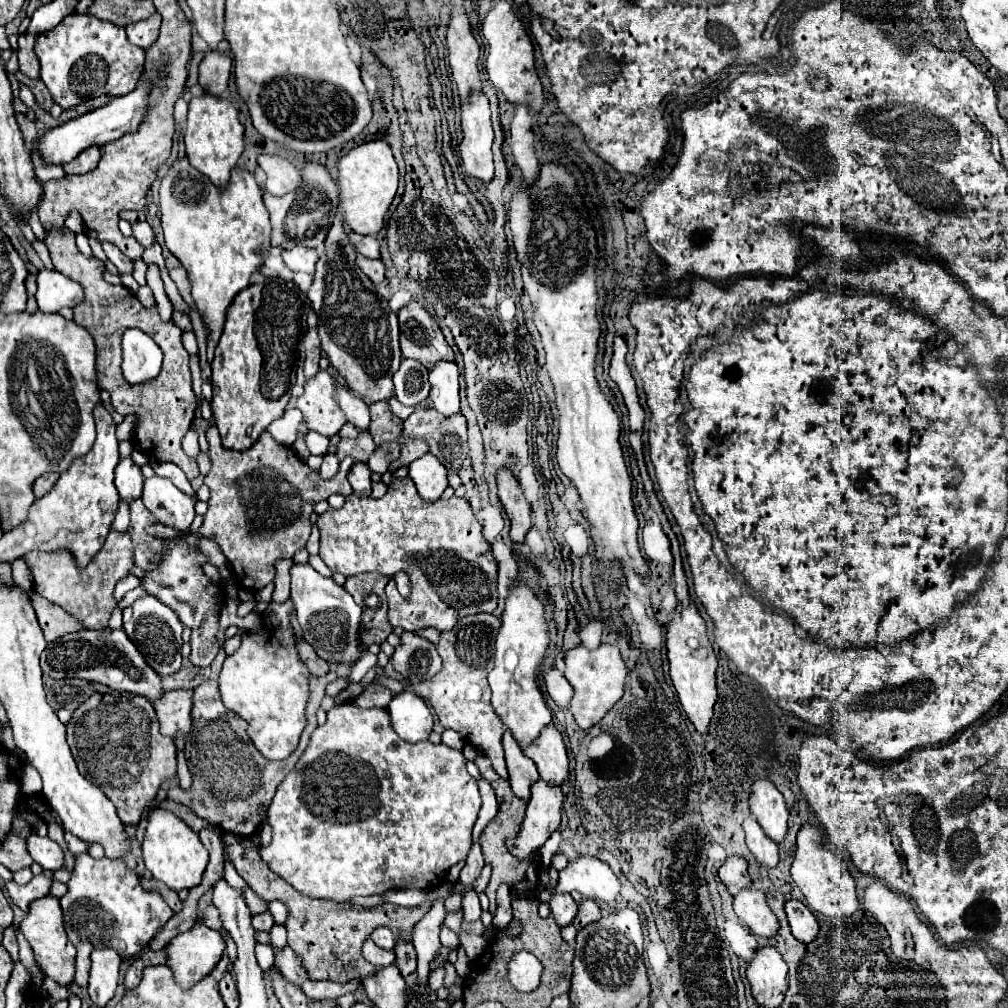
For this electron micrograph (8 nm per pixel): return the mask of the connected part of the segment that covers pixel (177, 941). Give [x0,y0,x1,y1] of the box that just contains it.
[163,922,225,988]

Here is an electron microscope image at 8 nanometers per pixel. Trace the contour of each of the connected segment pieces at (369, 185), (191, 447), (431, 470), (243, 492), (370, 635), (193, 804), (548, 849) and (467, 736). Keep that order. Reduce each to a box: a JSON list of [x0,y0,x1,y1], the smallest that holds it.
[[337,140,399,234],[182,426,200,458],[409,454,447,502],[201,424,355,590],[347,572,393,646],[167,664,350,836],[539,832,561,868],[413,614,509,778]]

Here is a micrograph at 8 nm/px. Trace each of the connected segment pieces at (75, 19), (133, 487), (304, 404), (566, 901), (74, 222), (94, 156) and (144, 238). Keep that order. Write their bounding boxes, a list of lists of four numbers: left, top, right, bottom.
[[35,12,145,110],[115,458,143,500],[295,372,345,436],[549,894,577,926],[65,212,87,234],[63,146,101,174],[133,222,153,248]]

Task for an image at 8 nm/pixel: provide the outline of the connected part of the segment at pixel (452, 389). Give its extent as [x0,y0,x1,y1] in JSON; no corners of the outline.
[429,362,459,416]

